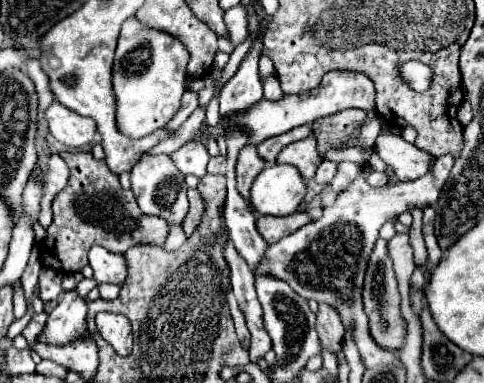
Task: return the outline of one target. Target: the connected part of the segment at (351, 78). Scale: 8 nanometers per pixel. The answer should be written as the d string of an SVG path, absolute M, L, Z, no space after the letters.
M330 70L324 74L322 82L318 88L314 88L312 92L306 94L284 94L280 100L266 100L262 98L262 102L256 102L254 106L250 106L250 110L246 110L246 114L232 114L230 118L222 118L218 122L218 126L208 126L208 138L218 140L222 136L226 136L226 130L246 130L246 134L250 134L248 144L258 146L260 142L264 142L266 138L284 134L296 126L302 124L312 124L318 118L348 110L348 108L362 108L362 110L374 110L374 84L368 76L360 74L360 72L348 72L348 70Z

